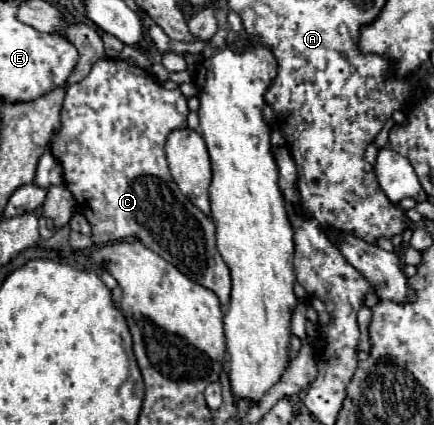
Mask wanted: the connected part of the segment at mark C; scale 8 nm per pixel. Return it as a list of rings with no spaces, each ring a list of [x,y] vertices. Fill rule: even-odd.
[[[99,60],[87,78],[69,86],[61,108],[61,128],[51,142],[51,152],[63,166],[65,186],[75,196],[79,212],[93,226],[91,238],[95,246],[105,246],[107,242],[135,236],[149,250],[177,266],[177,270],[181,270],[193,282],[213,290],[221,306],[227,306],[231,294],[231,278],[229,268],[221,260],[215,246],[215,226],[211,218],[207,218],[187,200],[187,196],[181,194],[169,174],[165,158],[167,136],[173,130],[187,128],[187,98],[179,92],[179,88],[165,90],[157,80],[145,74],[149,72],[143,72],[125,60]]]

